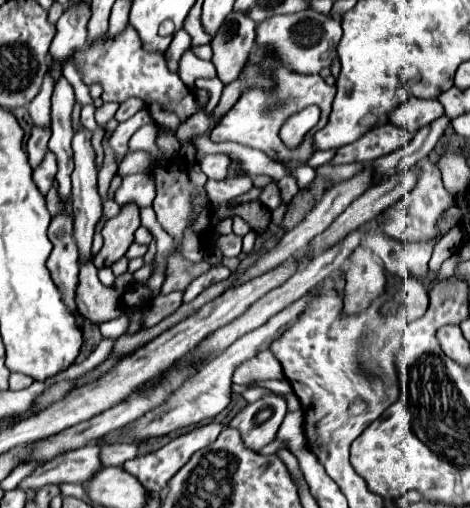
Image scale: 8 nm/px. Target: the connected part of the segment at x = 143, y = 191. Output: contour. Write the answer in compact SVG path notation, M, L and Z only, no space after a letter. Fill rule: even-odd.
M151 174L125 176L123 184L115 194L115 202L119 206L125 206L129 202L135 202L137 206L151 206L153 198L155 198L155 184Z

